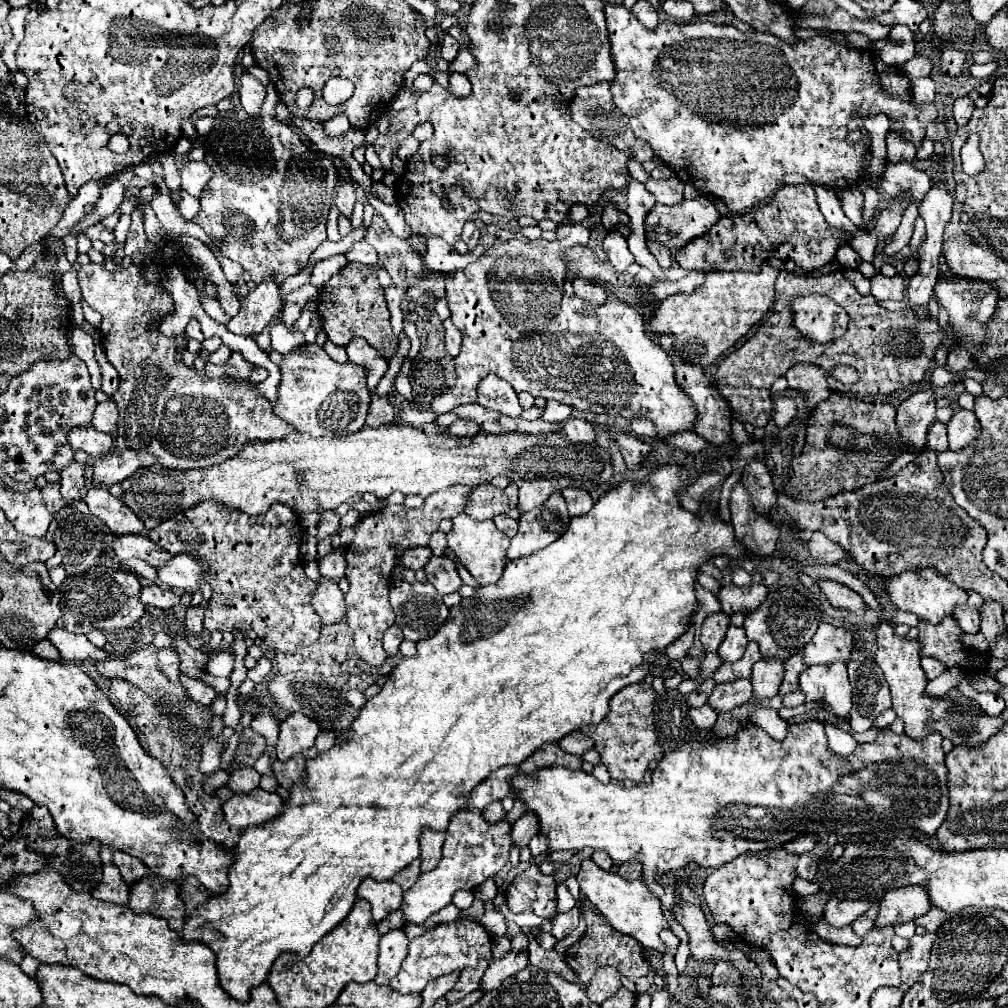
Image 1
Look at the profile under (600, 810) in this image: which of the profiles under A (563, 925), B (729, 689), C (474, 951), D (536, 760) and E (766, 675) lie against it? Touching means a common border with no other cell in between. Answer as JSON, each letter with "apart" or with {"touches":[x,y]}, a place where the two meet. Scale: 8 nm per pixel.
{"A":"apart","B":{"touches":[734,709]},"C":"apart","D":{"touches":[550,765]},"E":{"touches":[767,698]}}

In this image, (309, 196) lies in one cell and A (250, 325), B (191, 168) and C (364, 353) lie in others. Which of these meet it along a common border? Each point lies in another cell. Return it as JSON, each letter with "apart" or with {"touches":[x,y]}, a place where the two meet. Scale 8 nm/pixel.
{"A":{"touches":[266,277]},"B":{"touches":[210,179]},"C":"apart"}

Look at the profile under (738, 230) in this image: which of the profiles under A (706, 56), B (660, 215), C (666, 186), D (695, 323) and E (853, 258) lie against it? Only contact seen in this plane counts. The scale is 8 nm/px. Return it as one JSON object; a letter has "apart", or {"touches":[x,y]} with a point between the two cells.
{"A":{"touches":[760,205]},"B":{"touches":[696,237]},"C":"apart","D":{"touches":[738,270]},"E":{"touches":[838,248]}}

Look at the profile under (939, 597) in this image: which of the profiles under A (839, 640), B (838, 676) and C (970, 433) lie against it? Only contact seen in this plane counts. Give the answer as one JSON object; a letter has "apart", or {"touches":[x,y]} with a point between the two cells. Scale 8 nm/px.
{"A":"apart","B":"apart","C":"apart"}

